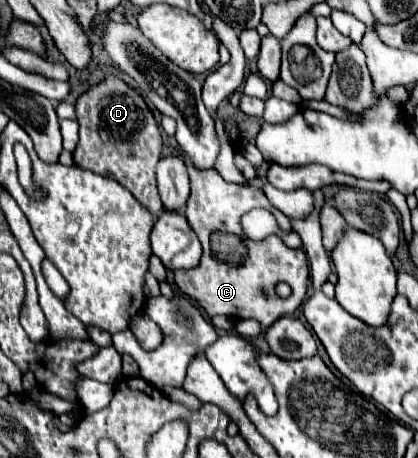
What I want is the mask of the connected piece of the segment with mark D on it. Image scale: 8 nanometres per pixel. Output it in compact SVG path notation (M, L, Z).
M111 74L79 96L75 112L79 122L79 144L73 152L75 164L117 180L139 200L143 208L157 216L157 212L163 210L163 204L157 192L156 166L165 144L161 128L145 98L119 76Z

